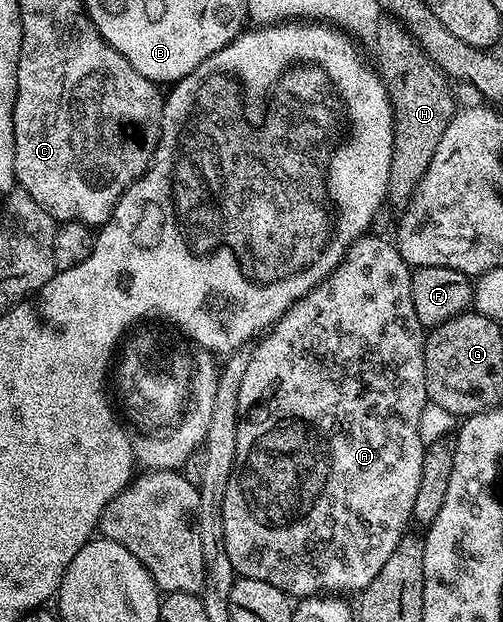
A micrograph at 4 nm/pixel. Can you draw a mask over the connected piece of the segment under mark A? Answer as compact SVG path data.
M366 235L357 241L357 244L349 250L348 256L338 265L326 281L321 282L312 289L303 299L296 301L288 312L284 314L273 326L272 330L256 342L257 350L248 354L247 372L243 375L243 384L239 387L239 423L237 424L237 442L235 443L235 467L231 471L231 483L227 483L227 496L223 498L223 535L225 536L225 550L227 559L231 559L231 567L234 574L251 579L263 579L263 583L271 583L271 587L279 587L279 591L288 593L293 599L320 598L322 595L349 595L345 593L360 594L362 589L379 575L383 563L391 551L401 541L405 529L411 525L413 508L415 507L415 495L419 492L419 474L423 471L423 455L425 444L419 435L419 418L423 416L423 407L429 401L427 395L427 383L425 382L425 339L427 330L419 323L419 315L415 315L415 303L411 299L411 283L413 282L413 269L403 259L403 255L397 250L392 240L384 241L381 237Z

